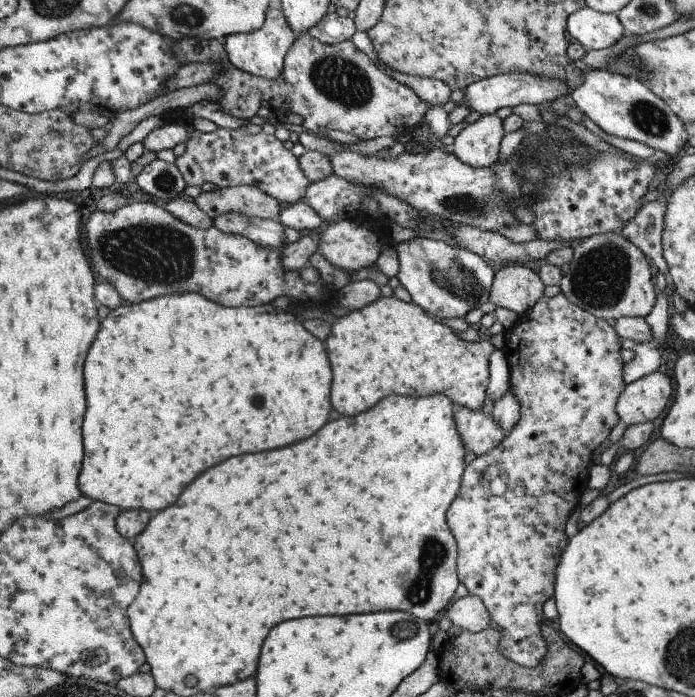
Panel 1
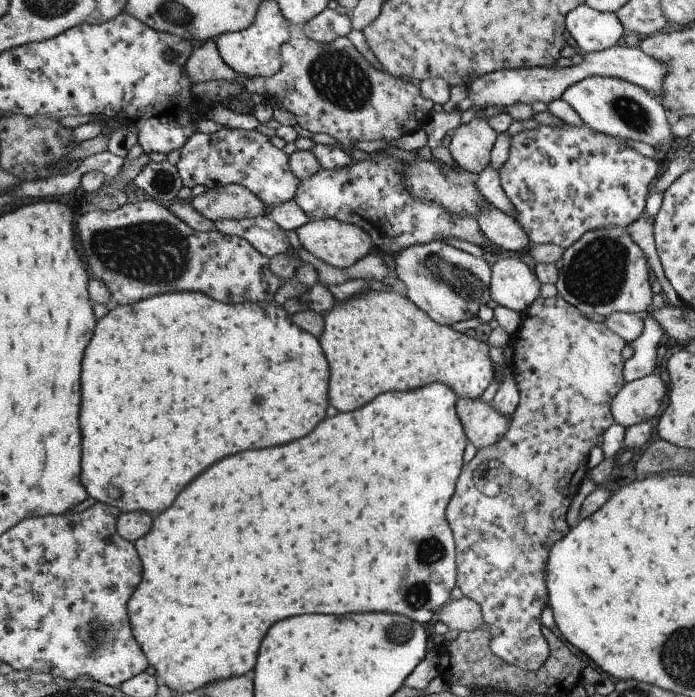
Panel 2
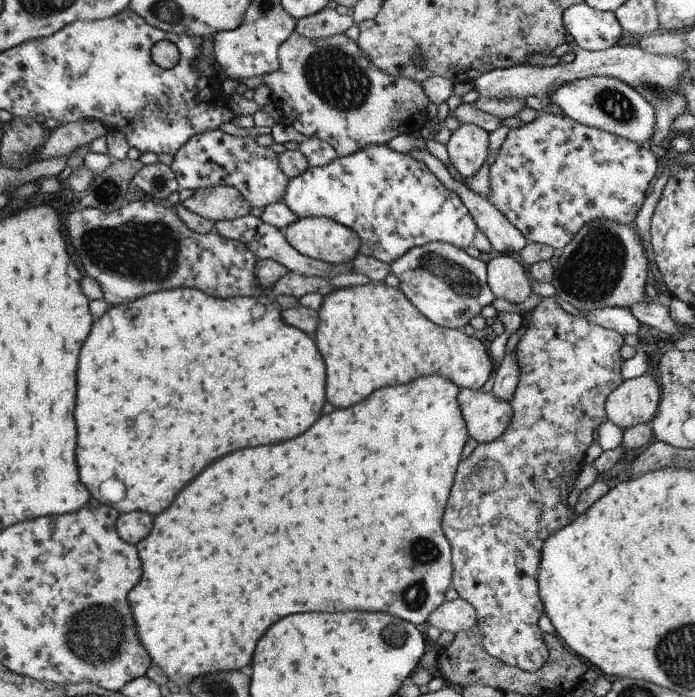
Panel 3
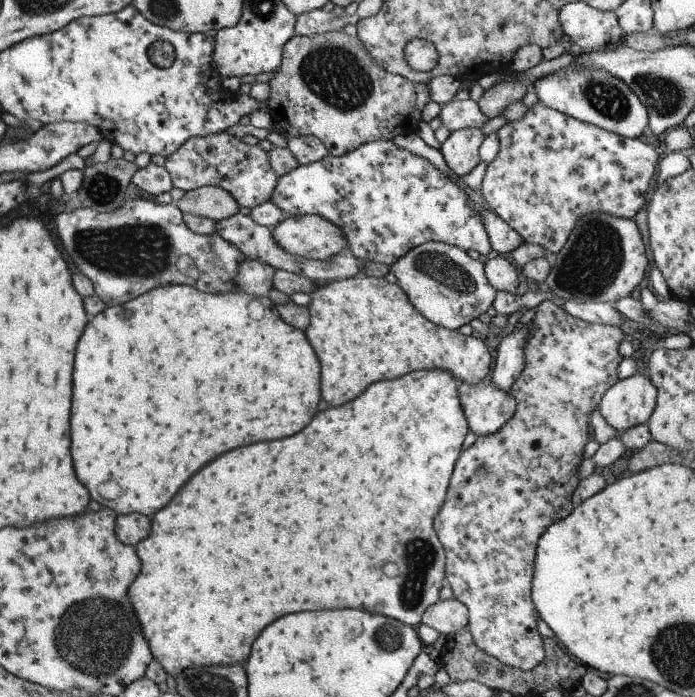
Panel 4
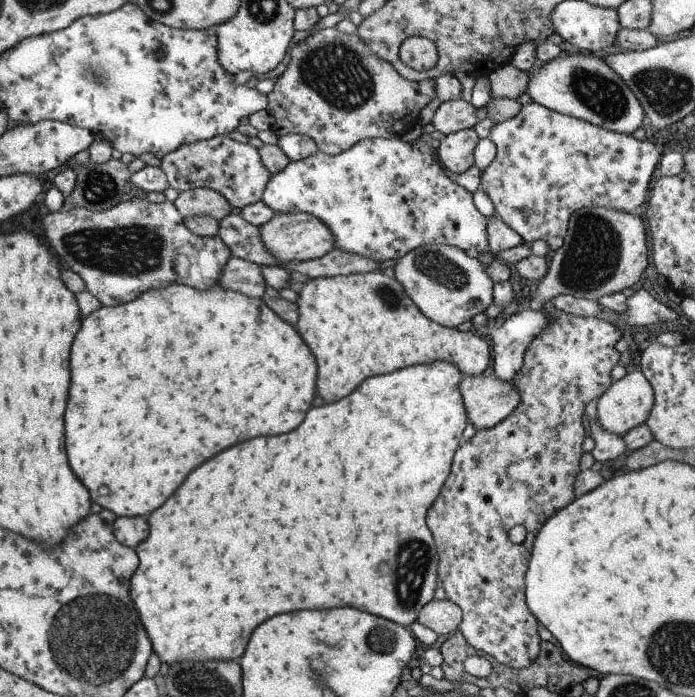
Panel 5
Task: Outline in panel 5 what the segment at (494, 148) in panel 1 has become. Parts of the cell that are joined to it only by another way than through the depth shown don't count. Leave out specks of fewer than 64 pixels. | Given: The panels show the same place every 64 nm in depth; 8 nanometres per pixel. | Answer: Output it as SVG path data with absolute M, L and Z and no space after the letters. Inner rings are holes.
M473 129L449 133L440 140L436 148L437 156L449 173L459 174L473 164L473 151L477 142L479 142L479 136Z

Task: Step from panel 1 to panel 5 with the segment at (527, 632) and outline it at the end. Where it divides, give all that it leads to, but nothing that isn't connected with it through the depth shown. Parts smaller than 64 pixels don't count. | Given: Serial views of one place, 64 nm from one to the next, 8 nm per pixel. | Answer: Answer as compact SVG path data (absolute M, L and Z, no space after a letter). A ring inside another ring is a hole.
M545 303L539 307L541 312L549 314L549 322L545 322L543 330L531 340L531 344L527 345L523 355L523 362L521 368L515 374L512 382L513 384L520 385L521 399L517 403L515 410L507 418L504 418L495 424L493 428L487 428L487 430L476 430L475 434L463 442L453 455L451 468L441 490L439 490L439 496L433 500L433 506L429 506L429 512L427 513L427 526L431 536L433 536L433 542L435 542L435 548L437 548L437 581L440 583L443 592L445 592L445 598L457 604L461 610L461 622L459 622L458 630L463 634L463 638L472 646L475 650L482 652L487 658L489 658L494 664L505 665L512 669L527 668L530 664L533 664L533 660L537 658L539 649L541 646L541 640L537 633L537 620L531 612L527 604L525 604L525 571L529 564L529 555L531 554L531 546L533 546L533 539L538 530L541 530L541 526L545 524L547 518L551 518L555 512L561 510L563 506L567 506L573 499L573 487L574 482L577 478L579 470L579 458L583 450L581 444L585 439L585 430L581 422L581 416L585 406L591 400L597 400L603 391L608 387L613 380L611 380L611 370L617 364L621 364L625 359L621 354L615 350L615 342L623 335L615 326L602 320L601 318L581 318L567 314L561 310L557 310L553 304ZM517 524L521 524L525 528L525 539L519 544L513 544L508 540L507 532Z

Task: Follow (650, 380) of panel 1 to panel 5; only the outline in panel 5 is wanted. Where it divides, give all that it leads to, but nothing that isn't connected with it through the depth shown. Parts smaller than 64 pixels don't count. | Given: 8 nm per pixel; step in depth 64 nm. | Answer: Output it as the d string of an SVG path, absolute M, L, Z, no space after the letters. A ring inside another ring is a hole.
M635 367L635 370L629 370L620 379L613 381L599 396L596 403L597 422L603 430L621 437L628 430L643 424L652 406L651 385Z

